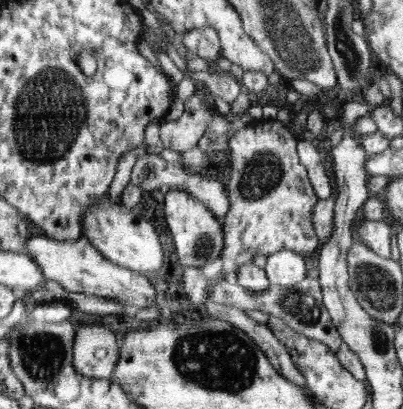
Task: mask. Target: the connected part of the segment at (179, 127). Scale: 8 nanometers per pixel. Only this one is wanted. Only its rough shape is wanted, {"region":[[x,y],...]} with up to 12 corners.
{"region":[[195,94],[175,121],[160,123],[166,149],[187,152],[230,122]]}

